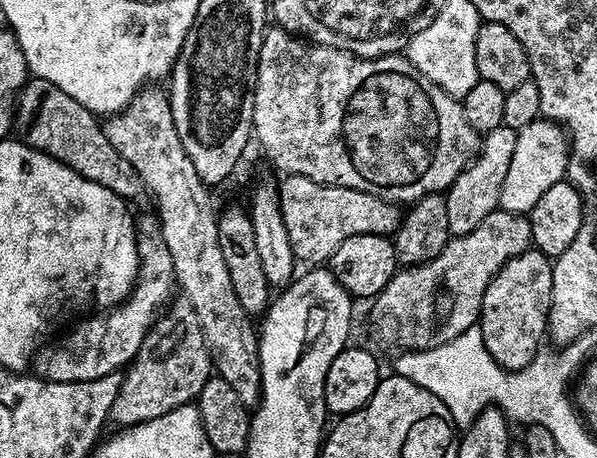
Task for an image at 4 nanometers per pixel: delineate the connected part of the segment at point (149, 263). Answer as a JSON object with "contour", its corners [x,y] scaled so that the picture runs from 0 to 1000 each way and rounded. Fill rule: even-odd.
{"contour":[[[258,469],[231,474],[229,513],[235,605],[228,611],[218,646],[204,664],[193,666],[178,688],[152,686],[159,690],[147,688],[139,694],[147,699],[136,701],[121,721],[119,734],[102,736],[87,760],[74,758],[60,766],[55,786],[60,797],[65,793],[62,812],[70,828],[89,834],[149,834],[176,825],[183,817],[211,806],[236,764],[243,729],[275,679],[273,662],[286,646],[293,592]]]}

